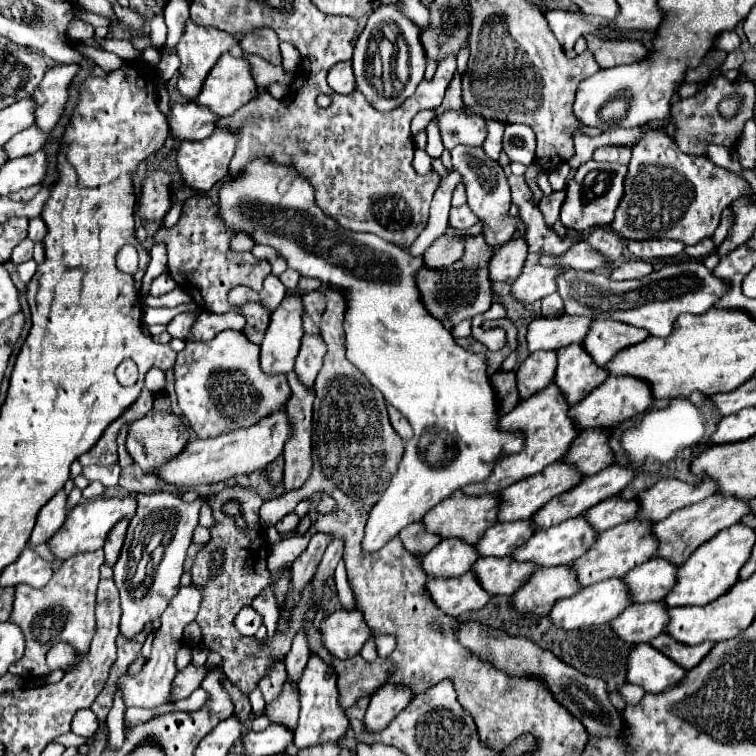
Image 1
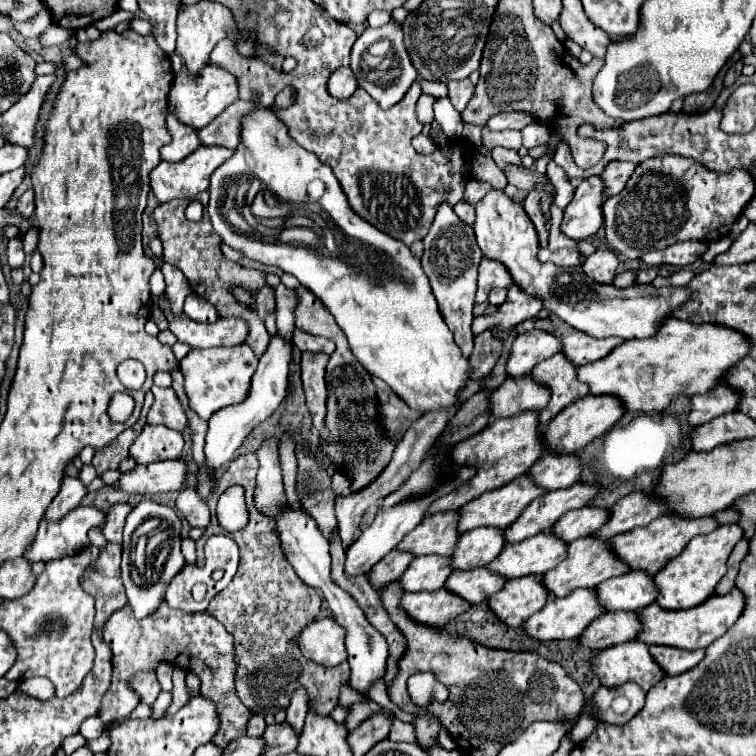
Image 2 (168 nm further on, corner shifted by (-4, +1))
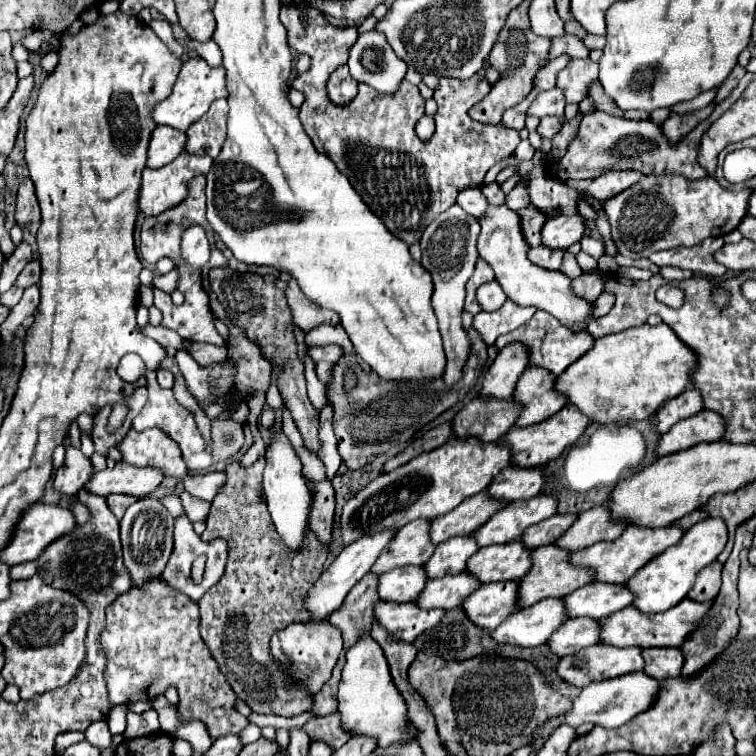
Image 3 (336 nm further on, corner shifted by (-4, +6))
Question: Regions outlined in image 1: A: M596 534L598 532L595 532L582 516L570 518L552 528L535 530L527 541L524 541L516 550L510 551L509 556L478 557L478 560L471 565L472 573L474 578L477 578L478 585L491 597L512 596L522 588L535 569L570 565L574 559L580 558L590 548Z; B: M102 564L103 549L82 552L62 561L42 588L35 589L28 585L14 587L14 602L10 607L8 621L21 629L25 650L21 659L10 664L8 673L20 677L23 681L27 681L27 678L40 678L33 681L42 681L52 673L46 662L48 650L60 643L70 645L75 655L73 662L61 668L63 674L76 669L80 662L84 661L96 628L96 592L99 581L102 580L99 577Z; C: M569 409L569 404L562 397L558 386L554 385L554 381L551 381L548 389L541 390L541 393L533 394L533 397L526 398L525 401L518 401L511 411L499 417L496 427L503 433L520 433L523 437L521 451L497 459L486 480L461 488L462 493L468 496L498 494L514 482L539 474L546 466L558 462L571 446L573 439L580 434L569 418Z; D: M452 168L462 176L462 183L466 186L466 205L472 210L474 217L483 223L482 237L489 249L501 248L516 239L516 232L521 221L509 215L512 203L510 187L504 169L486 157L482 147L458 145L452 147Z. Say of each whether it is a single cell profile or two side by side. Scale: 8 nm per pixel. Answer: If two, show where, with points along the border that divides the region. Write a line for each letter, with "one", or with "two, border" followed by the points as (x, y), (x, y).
A: two, border (509, 556), (512, 560), (524, 561), (537, 567)
B: one
C: one
D: one

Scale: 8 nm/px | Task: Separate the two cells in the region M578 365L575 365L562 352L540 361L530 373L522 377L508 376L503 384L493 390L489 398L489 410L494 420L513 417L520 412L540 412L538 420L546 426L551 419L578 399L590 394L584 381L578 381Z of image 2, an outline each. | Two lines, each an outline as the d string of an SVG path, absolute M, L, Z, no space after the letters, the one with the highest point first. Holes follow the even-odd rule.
M562 352L533 366L530 374L534 380L550 389L549 404L541 409L538 418L543 427L563 409L590 394L587 384L578 381L577 373L578 365Z
M530 373L522 377L508 376L503 384L493 390L489 398L489 410L494 420L513 417L520 412L540 412L550 401L550 389L545 384L538 384Z

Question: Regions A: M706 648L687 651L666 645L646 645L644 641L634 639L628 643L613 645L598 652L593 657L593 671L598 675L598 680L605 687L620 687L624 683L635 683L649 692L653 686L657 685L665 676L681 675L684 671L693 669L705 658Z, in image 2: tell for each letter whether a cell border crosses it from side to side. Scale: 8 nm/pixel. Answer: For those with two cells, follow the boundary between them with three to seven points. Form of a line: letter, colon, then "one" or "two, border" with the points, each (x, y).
A: two, border (648, 645), (648, 652), (666, 675)

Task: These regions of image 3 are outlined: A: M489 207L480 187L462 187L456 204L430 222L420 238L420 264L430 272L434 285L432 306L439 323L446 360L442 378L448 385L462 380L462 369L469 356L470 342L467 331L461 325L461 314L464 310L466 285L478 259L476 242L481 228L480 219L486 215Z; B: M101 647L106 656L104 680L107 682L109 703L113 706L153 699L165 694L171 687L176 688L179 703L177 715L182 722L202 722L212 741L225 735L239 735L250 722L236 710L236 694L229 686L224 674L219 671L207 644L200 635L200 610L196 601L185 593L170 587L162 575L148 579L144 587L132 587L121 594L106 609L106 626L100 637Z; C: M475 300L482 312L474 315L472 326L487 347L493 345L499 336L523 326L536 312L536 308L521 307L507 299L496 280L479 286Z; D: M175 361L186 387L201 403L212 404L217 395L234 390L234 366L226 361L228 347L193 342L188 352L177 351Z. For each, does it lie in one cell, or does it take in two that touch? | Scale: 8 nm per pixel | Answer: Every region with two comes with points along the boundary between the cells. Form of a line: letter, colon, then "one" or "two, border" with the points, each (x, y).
A: two, border (456, 204), (468, 213), (479, 219)
B: one
C: two, border (508, 299), (494, 311), (482, 311)
D: two, border (187, 353), (204, 366), (225, 361)

